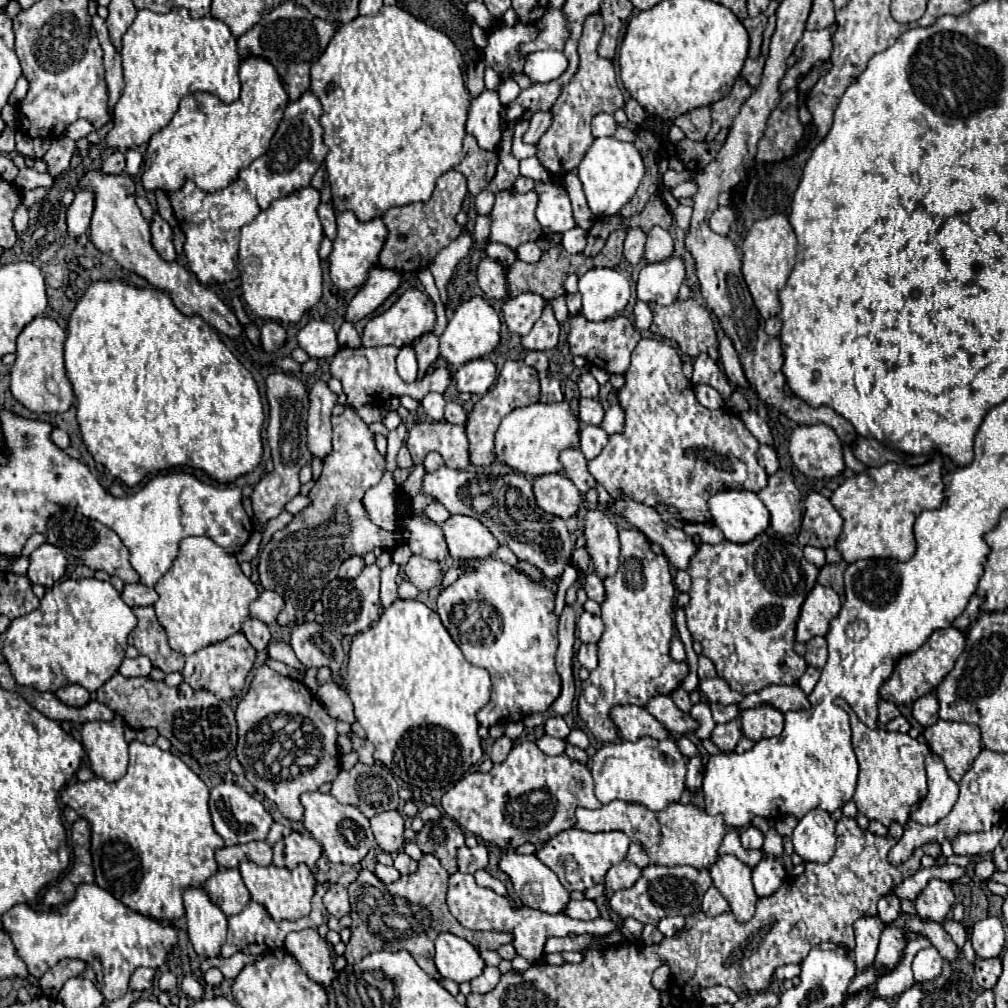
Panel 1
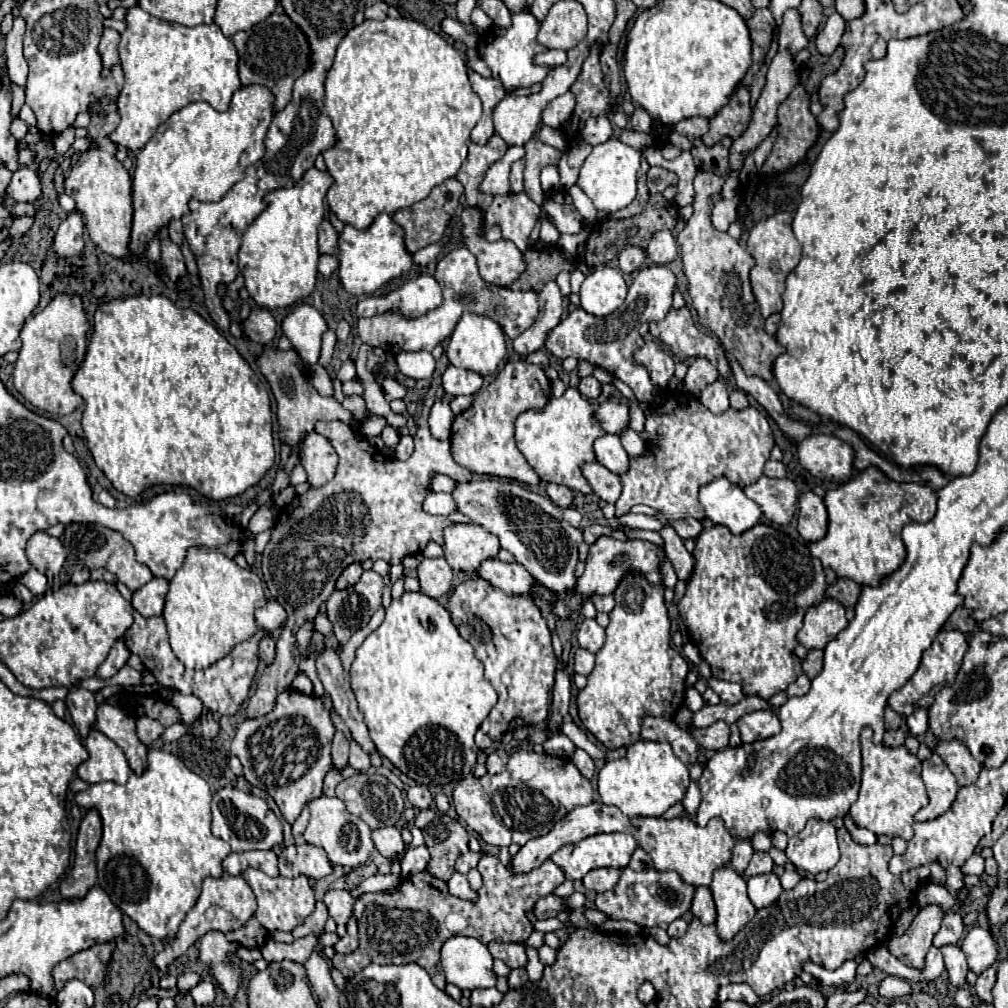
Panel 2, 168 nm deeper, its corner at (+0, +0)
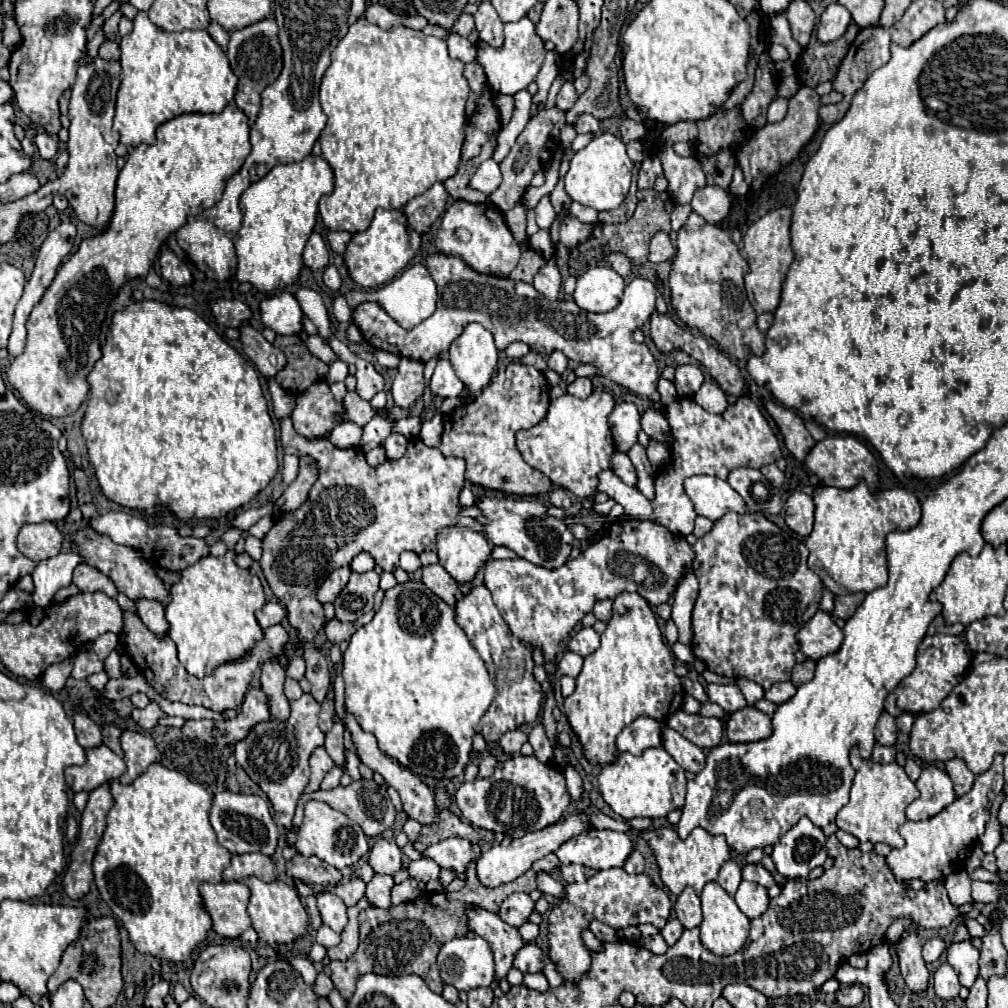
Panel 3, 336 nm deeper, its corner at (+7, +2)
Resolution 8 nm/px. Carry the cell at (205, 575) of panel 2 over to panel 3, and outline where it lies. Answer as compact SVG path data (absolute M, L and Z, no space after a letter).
M228 552L226 556L204 556L196 564L184 568L180 572L180 580L170 588L170 602L166 604L166 620L168 620L168 636L174 640L178 648L178 660L192 676L206 676L216 666L240 658L246 654L260 638L262 628L258 626L254 612L266 604L264 590L258 576L242 570L234 564L234 554Z

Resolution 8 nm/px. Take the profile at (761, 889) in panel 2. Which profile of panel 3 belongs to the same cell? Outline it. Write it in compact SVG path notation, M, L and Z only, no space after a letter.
M742 880L736 894L736 904L738 908L752 920L756 916L762 916L766 910L768 910L768 890L756 882L748 882L748 880Z

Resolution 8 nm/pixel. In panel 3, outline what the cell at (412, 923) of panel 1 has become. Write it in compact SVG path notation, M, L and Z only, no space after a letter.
M548 854L542 860L536 860L534 866L524 872L520 878L500 884L496 888L484 886L478 876L476 876L476 860L470 862L470 878L468 884L460 892L446 892L444 894L430 894L422 892L416 900L390 906L390 908L378 908L378 906L368 906L366 910L360 912L358 922L360 922L360 946L356 954L344 962L330 962L324 972L332 978L334 988L342 994L344 1000L348 1000L354 992L354 984L360 974L364 972L376 972L376 974L386 974L386 976L404 976L404 974L418 974L432 992L440 994L444 984L438 976L436 968L436 954L440 946L452 938L466 936L470 932L468 928L468 916L466 908L482 908L492 914L498 914L500 904L514 892L532 892L538 886L538 874L540 872L550 872L558 870L560 860L556 854Z

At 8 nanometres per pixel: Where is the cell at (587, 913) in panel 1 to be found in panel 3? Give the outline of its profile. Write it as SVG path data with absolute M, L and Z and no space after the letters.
M520 892L520 894L512 894L508 900L504 900L504 904L500 906L500 918L510 924L510 926L516 926L520 928L522 924L528 922L528 916L534 912L534 900Z

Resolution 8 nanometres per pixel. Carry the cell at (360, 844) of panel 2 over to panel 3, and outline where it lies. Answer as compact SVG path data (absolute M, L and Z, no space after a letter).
M320 800L306 802L304 822L298 830L298 838L296 838L294 846L300 854L304 854L304 856L314 854L338 870L356 864L370 850L368 836L364 834L364 830L356 822L352 822L348 816L344 816L342 812L330 808L326 802L320 802Z

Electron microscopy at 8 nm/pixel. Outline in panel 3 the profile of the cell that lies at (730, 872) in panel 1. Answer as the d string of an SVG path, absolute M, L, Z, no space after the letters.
M708 882L700 894L702 898L702 912L704 912L704 920L700 924L700 940L702 944L718 954L718 956L728 956L732 952L738 952L746 938L748 938L748 930L750 930L750 920L748 916L738 908L734 896L730 896L718 882Z

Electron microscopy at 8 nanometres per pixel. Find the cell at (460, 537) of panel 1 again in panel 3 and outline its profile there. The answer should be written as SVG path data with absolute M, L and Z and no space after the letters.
M464 526L442 528L436 540L440 564L460 584L470 582L492 552L492 546L482 532Z

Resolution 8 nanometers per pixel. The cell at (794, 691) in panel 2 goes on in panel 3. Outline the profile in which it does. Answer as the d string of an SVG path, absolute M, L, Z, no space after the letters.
M788 680L788 682L778 682L774 684L768 692L766 692L766 700L778 704L784 704L784 700L790 700L796 694L796 686Z

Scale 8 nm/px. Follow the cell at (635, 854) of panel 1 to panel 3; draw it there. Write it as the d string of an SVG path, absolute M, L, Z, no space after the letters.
M634 850L634 852L628 856L628 860L626 860L626 864L624 864L624 870L626 870L628 874L640 874L640 872L644 872L644 858L642 858L642 854L640 854L638 850Z

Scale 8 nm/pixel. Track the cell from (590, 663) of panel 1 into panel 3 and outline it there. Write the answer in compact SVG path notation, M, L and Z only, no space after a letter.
M568 650L568 652L564 652L564 658L560 660L558 670L560 670L562 674L566 674L566 676L576 678L576 676L580 674L580 670L582 670L582 662L584 662L584 658L582 658L580 654Z

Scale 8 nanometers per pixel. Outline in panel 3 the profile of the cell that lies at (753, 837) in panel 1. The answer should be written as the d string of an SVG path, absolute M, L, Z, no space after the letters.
M730 858L726 860L726 864L720 868L720 874L718 874L718 880L716 880L728 894L734 894L738 884L742 882L742 870L740 870L740 864Z

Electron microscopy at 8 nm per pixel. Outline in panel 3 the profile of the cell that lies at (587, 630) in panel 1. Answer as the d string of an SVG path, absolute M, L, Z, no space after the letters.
M582 628L578 630L572 640L568 642L568 650L580 654L580 656L588 656L592 654L596 648L600 646L600 636L594 628Z

